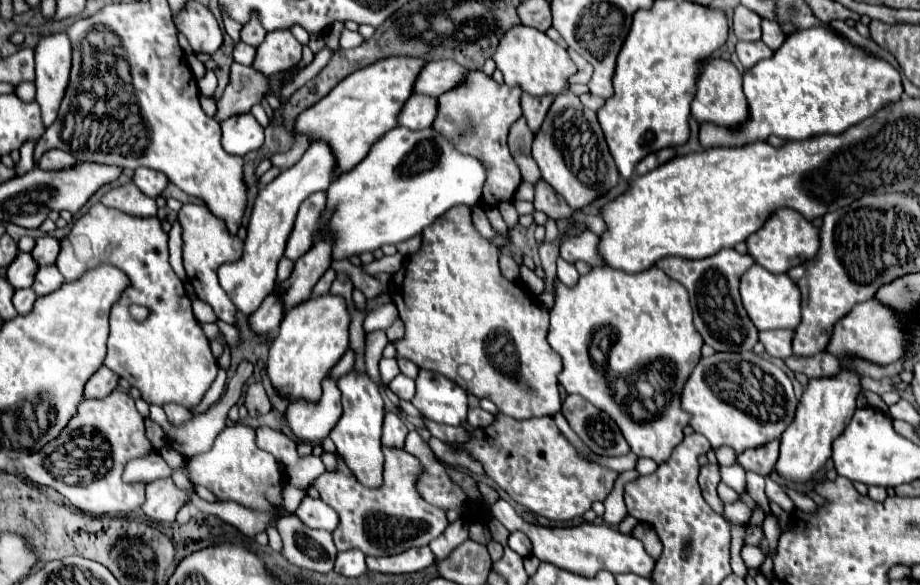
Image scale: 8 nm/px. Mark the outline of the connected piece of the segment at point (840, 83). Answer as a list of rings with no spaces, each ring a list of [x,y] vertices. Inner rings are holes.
[[[810,27],[788,35],[770,59],[758,61],[754,67],[746,69],[742,79],[744,95],[750,105],[748,123],[738,131],[702,125],[700,143],[704,147],[744,145],[750,141],[764,141],[768,135],[794,141],[826,133],[838,135],[866,117],[872,117],[886,103],[898,101],[902,95],[898,69],[850,45],[826,27]]]

